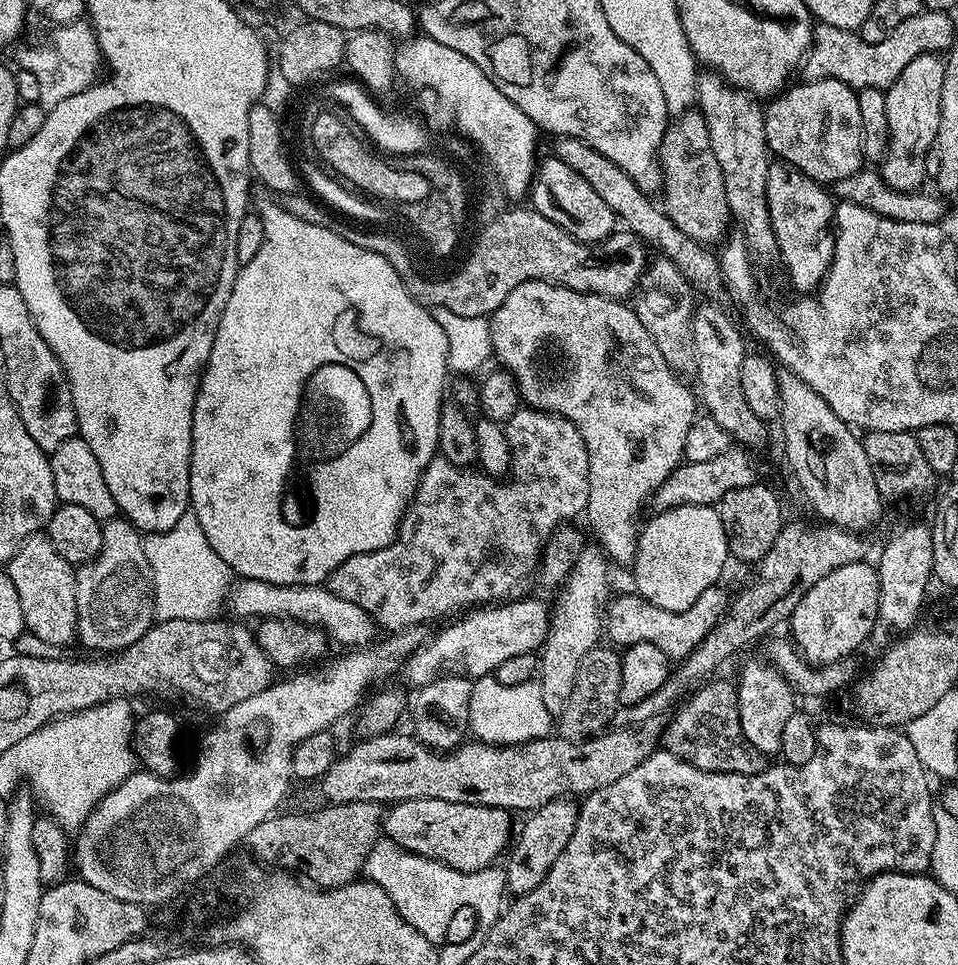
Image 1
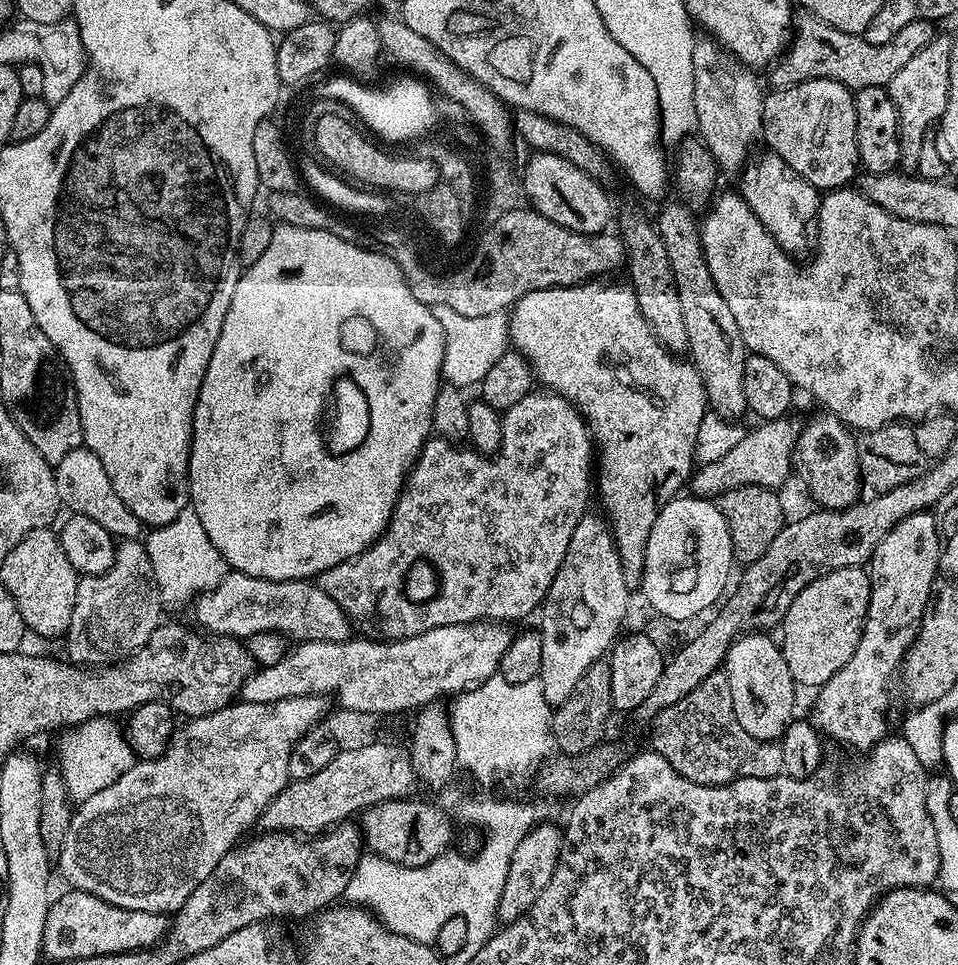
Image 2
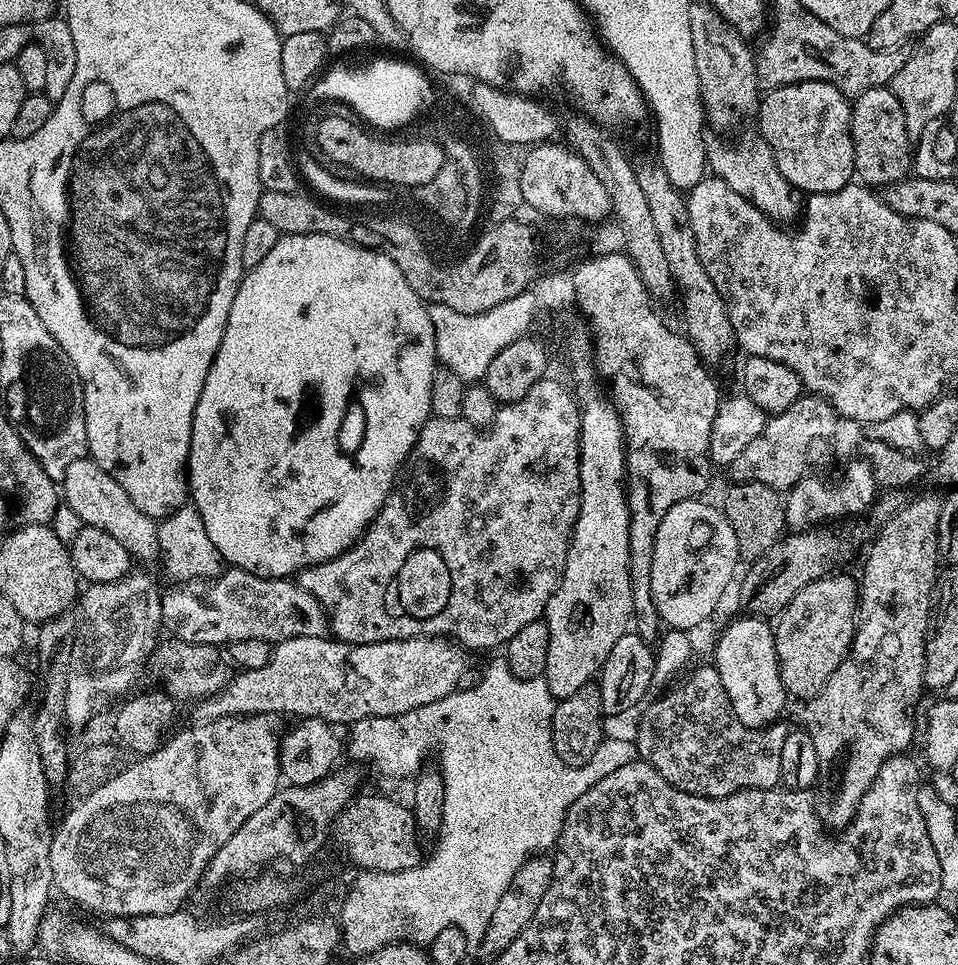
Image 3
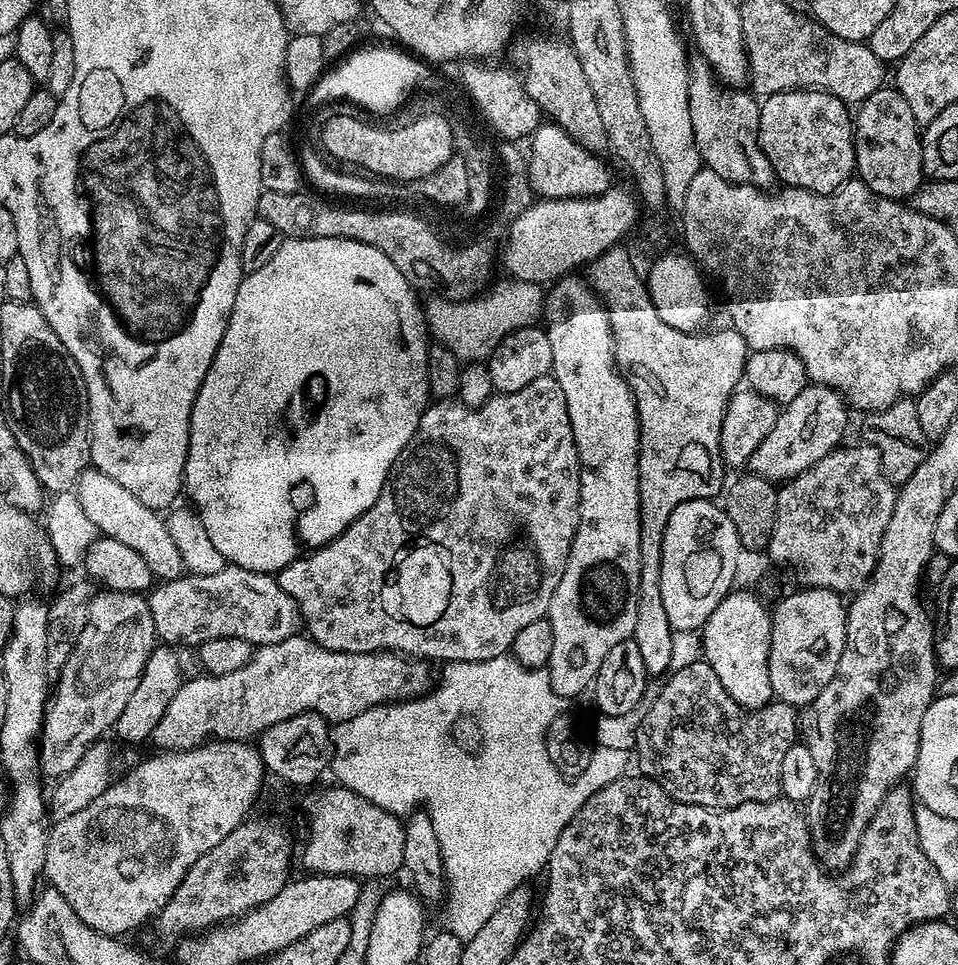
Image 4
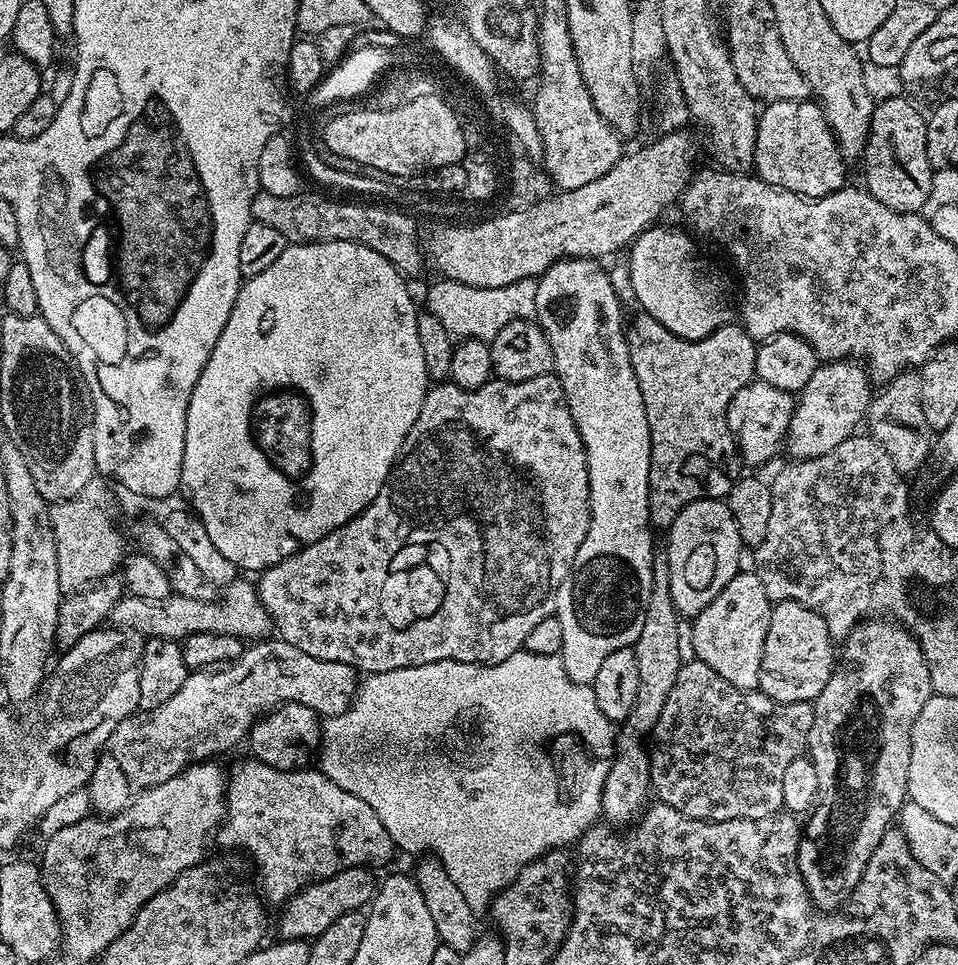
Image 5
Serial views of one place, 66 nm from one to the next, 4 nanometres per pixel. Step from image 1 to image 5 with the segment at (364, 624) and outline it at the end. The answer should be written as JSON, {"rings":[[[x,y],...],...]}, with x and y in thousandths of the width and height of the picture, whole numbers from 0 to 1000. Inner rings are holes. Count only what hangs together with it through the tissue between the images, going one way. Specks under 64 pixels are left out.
{"rings":[[[247,599],[233,606],[230,622],[218,620],[208,622],[177,616],[168,622],[144,620],[137,616],[130,617],[119,628],[115,639],[116,646],[126,653],[137,653],[139,656],[151,655],[151,660],[167,659],[170,663],[190,665],[195,659],[208,655],[219,657],[236,657],[243,661],[256,659],[256,664],[270,665],[281,658],[285,650],[284,642],[268,618],[268,606],[262,601]]]}

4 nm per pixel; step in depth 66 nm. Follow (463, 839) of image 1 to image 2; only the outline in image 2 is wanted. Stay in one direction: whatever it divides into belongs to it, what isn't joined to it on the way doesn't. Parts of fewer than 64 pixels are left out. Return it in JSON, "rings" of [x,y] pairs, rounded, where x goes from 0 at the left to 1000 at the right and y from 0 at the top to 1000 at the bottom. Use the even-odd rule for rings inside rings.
{"rings":[[[430,828],[400,829],[389,837],[380,838],[374,854],[385,884],[391,885],[398,892],[406,891],[422,899],[442,901],[473,878],[472,850],[461,838],[454,837],[443,829]]]}

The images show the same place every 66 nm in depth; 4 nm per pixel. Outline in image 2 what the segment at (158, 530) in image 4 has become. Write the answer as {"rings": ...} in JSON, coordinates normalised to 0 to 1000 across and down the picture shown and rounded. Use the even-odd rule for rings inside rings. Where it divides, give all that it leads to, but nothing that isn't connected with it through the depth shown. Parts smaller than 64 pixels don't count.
{"rings":[[[87,462],[78,464],[73,466],[73,470],[69,470],[69,475],[65,475],[65,479],[56,482],[56,488],[61,516],[72,532],[98,537],[98,541],[102,541],[102,545],[110,547],[118,558],[141,560],[147,554],[146,539],[140,537],[140,533],[136,533],[132,520],[127,520],[119,504],[115,504],[115,494],[112,493],[111,486],[106,484],[106,479],[102,479],[102,470],[98,470]]]}

